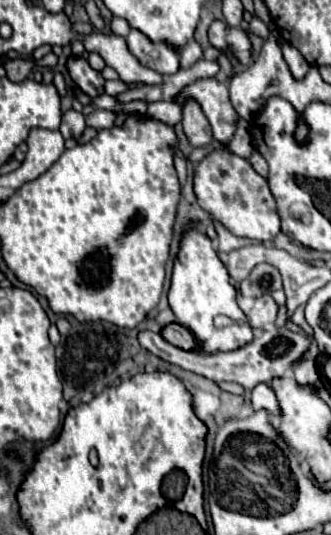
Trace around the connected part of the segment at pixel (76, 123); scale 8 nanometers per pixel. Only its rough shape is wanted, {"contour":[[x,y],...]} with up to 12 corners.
{"contour":[[68,110],[62,116],[64,138],[78,138],[86,124],[82,112]]}

